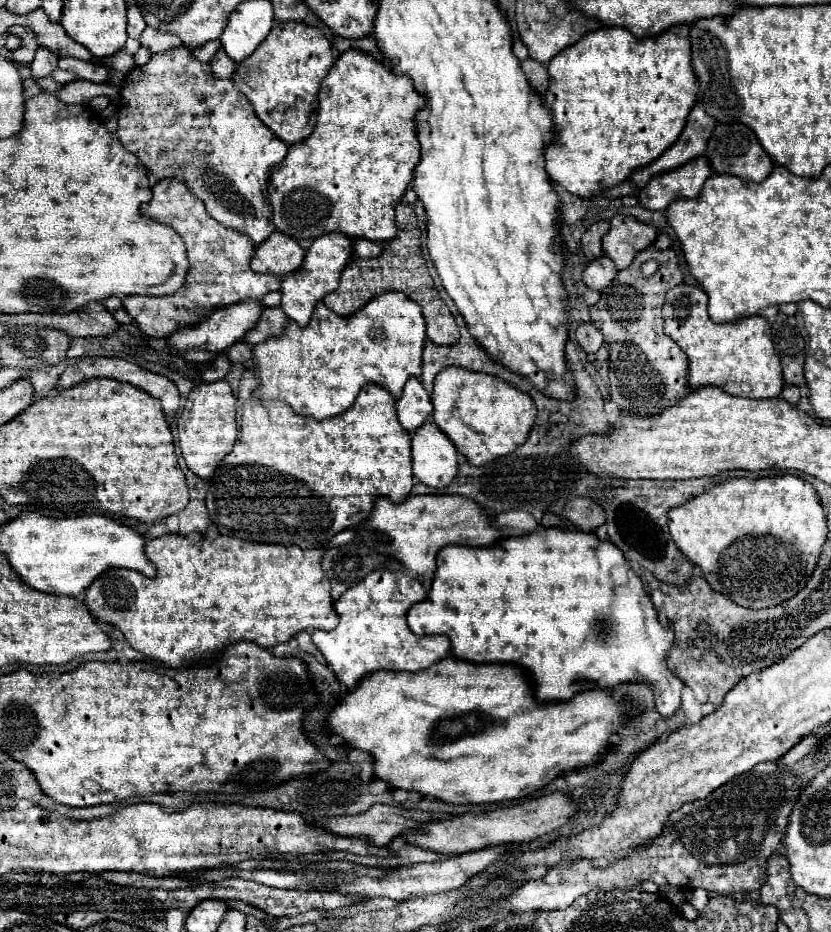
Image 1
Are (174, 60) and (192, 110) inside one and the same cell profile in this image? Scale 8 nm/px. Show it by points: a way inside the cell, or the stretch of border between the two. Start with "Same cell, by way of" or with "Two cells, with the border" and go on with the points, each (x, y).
Same cell, by way of (170, 86)

